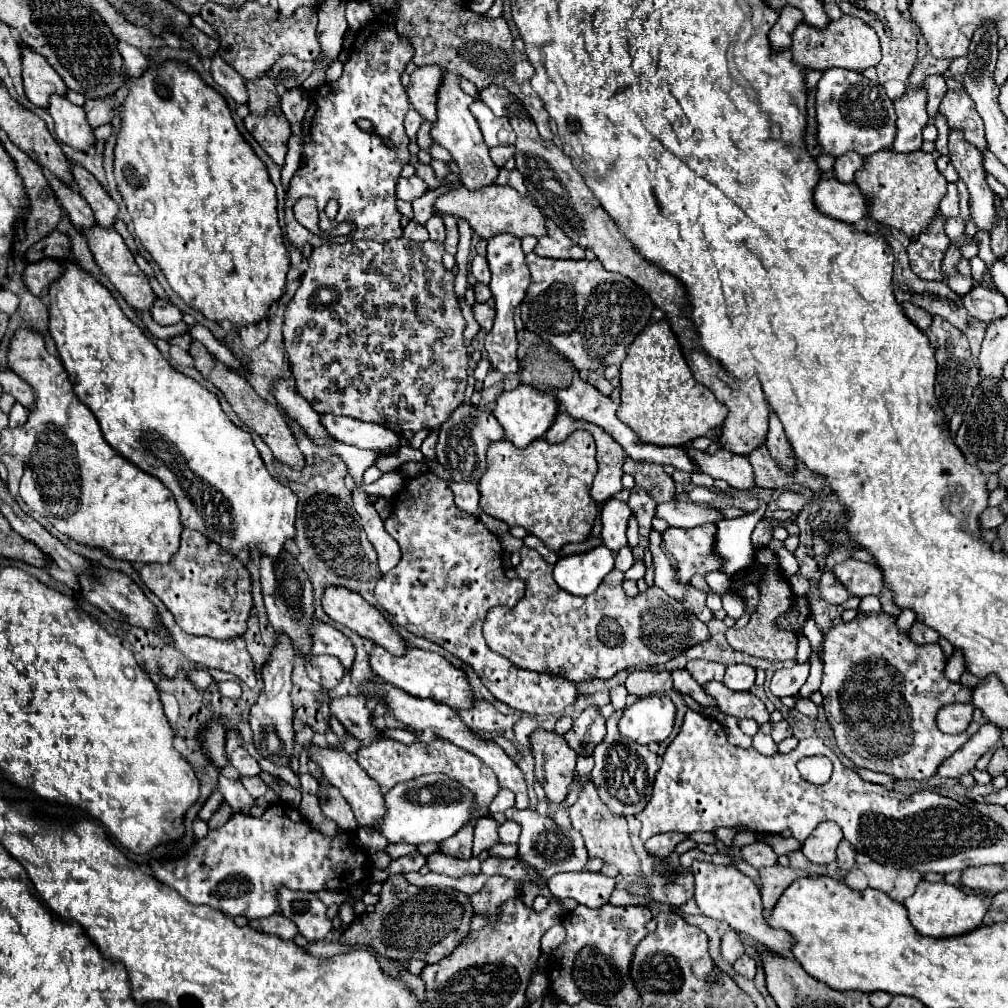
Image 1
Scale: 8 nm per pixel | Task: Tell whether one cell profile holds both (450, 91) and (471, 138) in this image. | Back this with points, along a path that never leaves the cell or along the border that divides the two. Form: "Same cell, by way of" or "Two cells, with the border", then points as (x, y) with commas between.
Same cell, by way of (465, 134)

